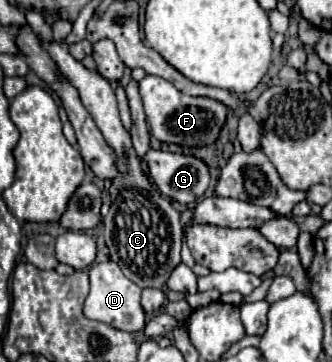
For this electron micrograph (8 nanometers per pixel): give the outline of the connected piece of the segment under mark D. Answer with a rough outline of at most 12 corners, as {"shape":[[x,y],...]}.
{"shape":[[118,263],[90,269],[88,319],[142,331],[142,289]]}

